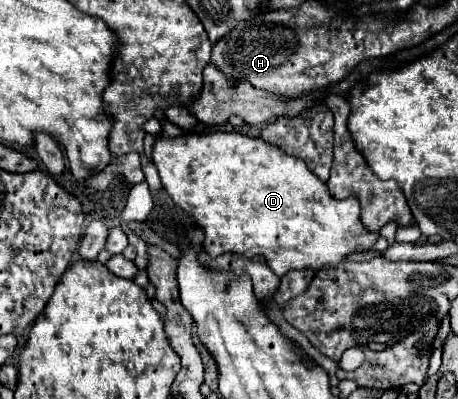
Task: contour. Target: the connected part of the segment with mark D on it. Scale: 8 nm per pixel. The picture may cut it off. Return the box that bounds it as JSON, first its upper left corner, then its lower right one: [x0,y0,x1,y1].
[151,132,377,276]

